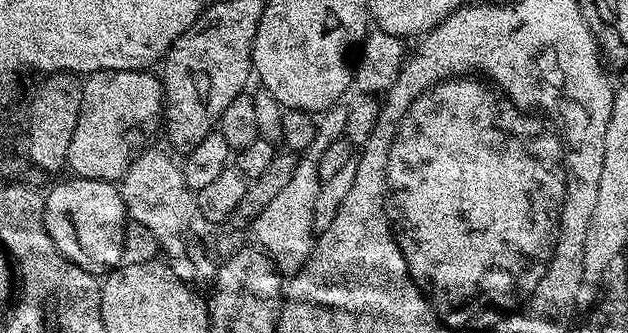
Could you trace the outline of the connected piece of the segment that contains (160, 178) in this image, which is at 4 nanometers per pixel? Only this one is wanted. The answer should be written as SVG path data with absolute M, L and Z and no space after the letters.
M142 150L129 164L125 176L119 180L125 214L132 222L147 225L147 229L155 233L160 254L167 260L175 277L190 285L212 284L219 266L214 224L204 217L198 196L193 191L189 192L190 184L178 160L176 163L171 156L161 151L149 150Z

